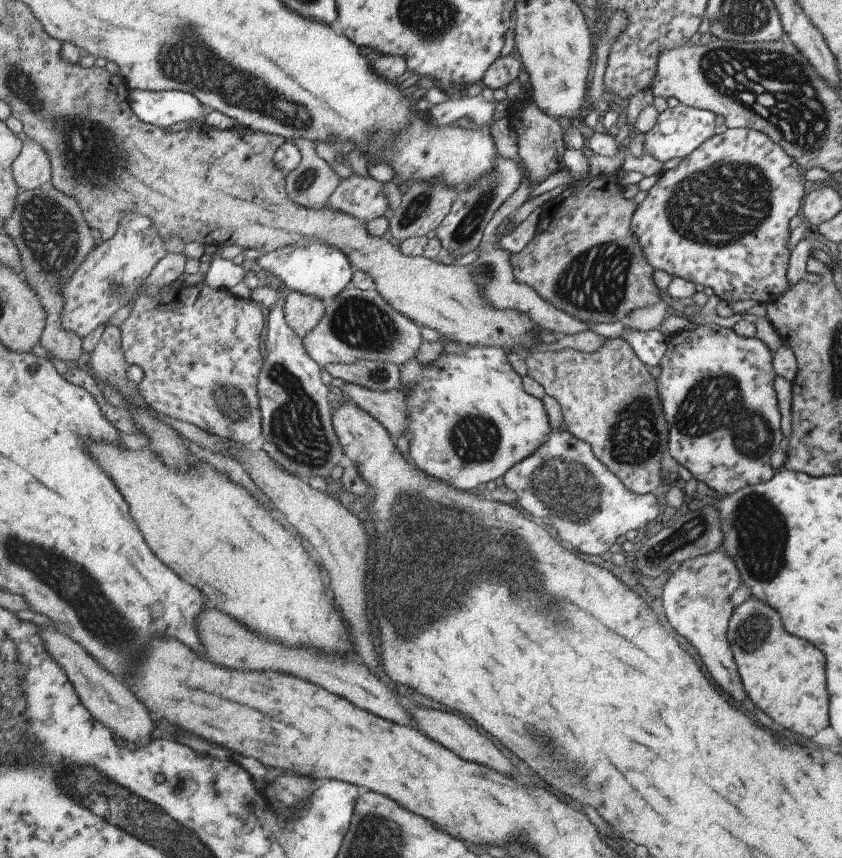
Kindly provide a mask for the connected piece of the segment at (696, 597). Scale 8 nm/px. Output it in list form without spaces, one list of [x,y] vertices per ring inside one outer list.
[[[721,547],[717,550],[701,555],[694,559],[689,559],[680,563],[679,569],[668,574],[670,577],[663,586],[662,592],[662,607],[667,620],[671,622],[671,626],[691,642],[691,646],[697,650],[697,654],[701,656],[707,672],[711,674],[711,678],[717,682],[717,686],[727,692],[735,702],[743,702],[745,700],[745,692],[741,688],[737,670],[735,670],[735,662],[731,651],[729,650],[728,642],[726,641],[726,628],[728,620],[732,613],[731,594],[739,588],[741,584],[739,573],[732,563],[732,560],[726,556]]]

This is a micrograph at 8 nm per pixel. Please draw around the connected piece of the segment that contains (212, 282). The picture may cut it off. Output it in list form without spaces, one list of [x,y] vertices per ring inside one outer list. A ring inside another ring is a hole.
[[[206,247],[206,252],[213,254],[215,257],[209,266],[204,269],[205,276],[202,283],[212,289],[231,290],[231,288],[235,288],[237,284],[244,282],[248,272],[245,272],[245,268],[241,268],[241,265],[233,264],[231,260],[223,260],[223,258],[217,254],[217,248],[219,247]]]

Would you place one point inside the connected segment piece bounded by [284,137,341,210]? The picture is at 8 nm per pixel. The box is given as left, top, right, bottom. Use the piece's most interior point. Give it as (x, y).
(311, 184)

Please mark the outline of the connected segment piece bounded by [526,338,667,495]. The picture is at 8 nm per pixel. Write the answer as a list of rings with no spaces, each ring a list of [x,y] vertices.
[[[609,338],[591,354],[567,348],[542,353],[535,351],[527,356],[526,363],[527,374],[545,388],[547,395],[561,403],[568,431],[587,442],[596,459],[605,464],[629,490],[638,495],[651,493],[663,482],[659,474],[659,460],[663,452],[667,452],[667,424],[659,406],[654,386],[656,380],[649,375],[649,368],[637,358],[626,340]]]

